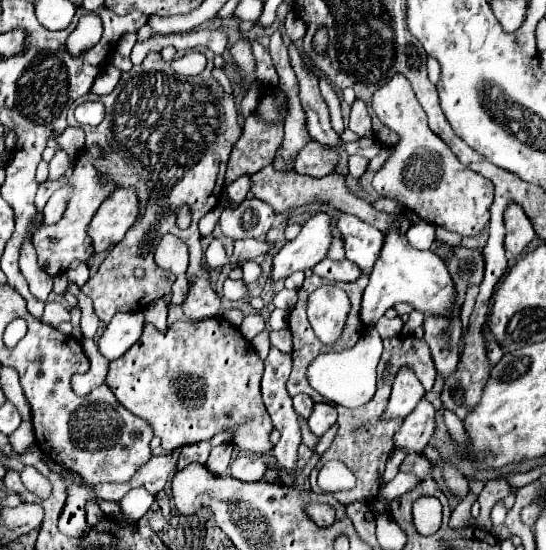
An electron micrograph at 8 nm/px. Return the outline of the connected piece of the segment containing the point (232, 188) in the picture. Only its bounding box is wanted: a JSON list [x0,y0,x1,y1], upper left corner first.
[227,175,251,203]

